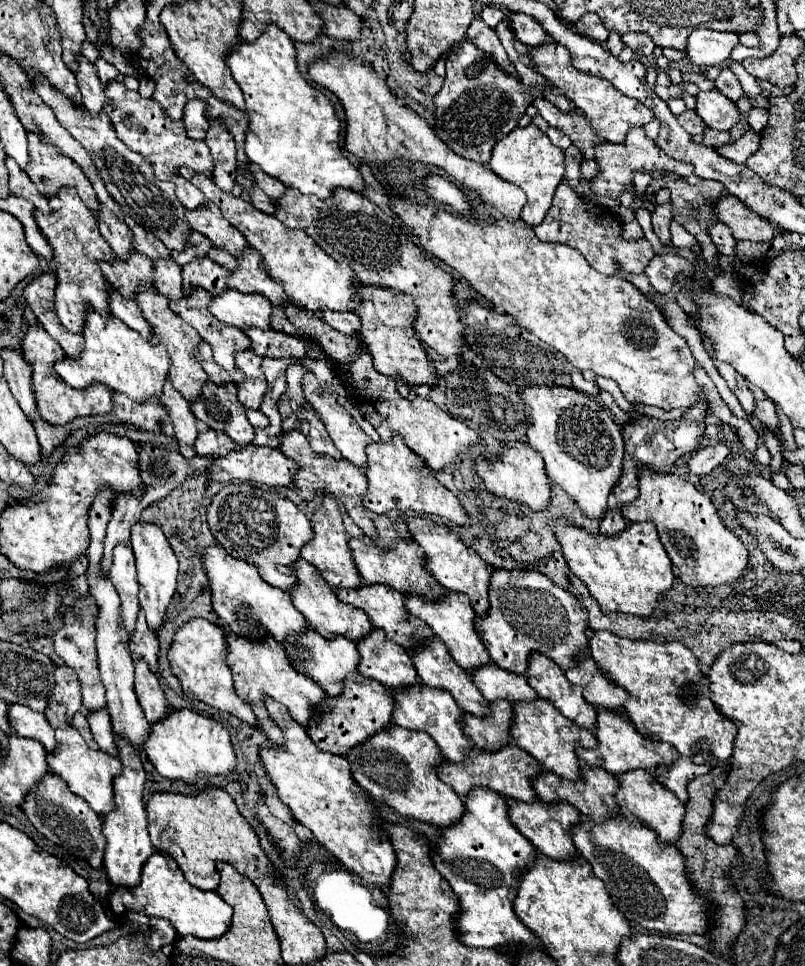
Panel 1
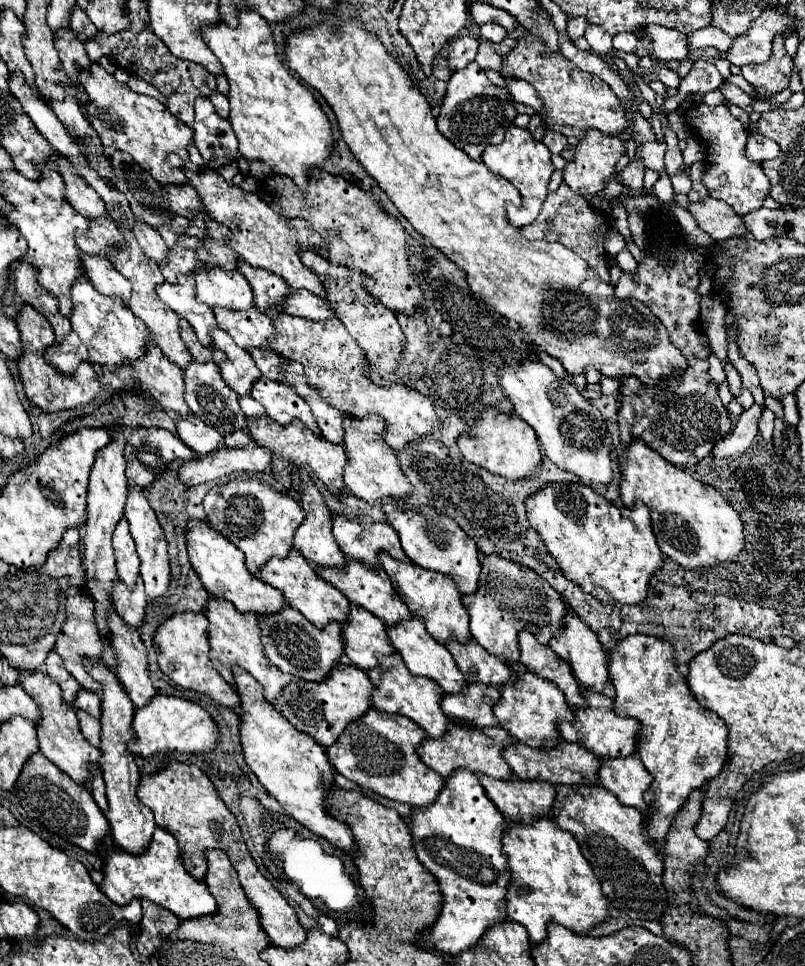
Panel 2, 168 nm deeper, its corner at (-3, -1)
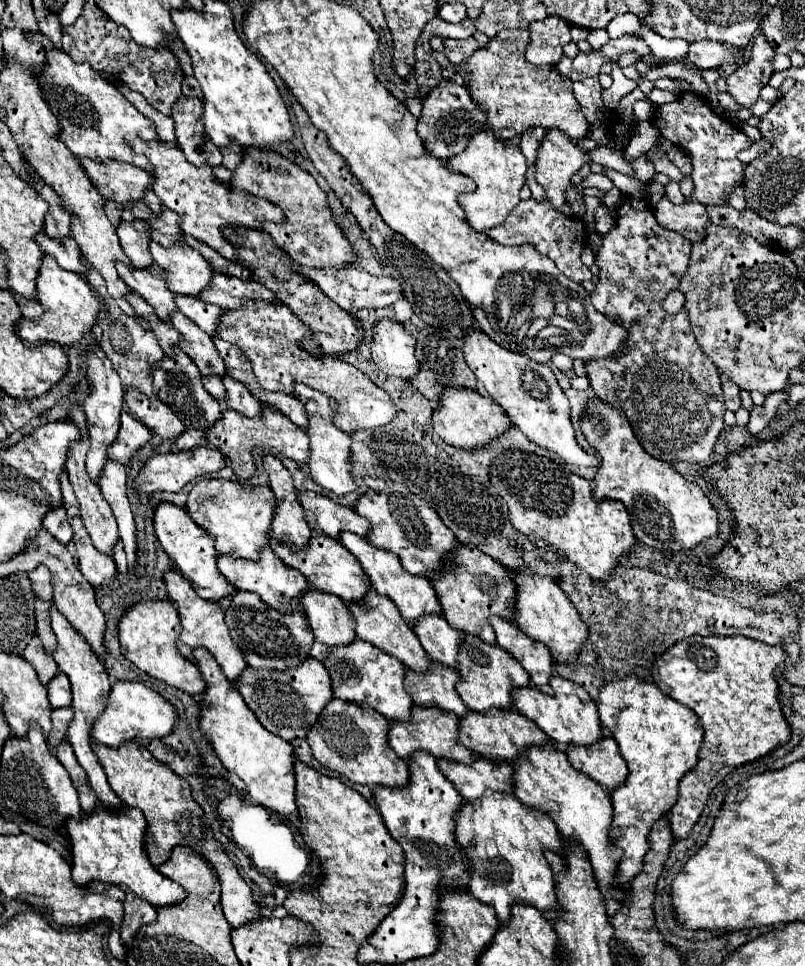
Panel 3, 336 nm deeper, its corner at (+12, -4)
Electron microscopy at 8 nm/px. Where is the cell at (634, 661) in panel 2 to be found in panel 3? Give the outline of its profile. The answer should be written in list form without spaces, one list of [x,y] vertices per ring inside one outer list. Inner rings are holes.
[[[635,676],[611,682],[601,690],[599,718],[617,740],[621,756],[627,760],[629,768],[625,782],[609,792],[613,804],[609,838],[623,850],[617,884],[629,884],[643,868],[653,822],[671,810],[677,802],[679,780],[697,764],[703,728],[691,708],[667,698],[653,682],[643,682]]]

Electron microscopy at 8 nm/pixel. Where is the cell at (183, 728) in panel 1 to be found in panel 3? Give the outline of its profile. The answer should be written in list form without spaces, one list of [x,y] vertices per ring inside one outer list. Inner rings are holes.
[[[119,680],[111,686],[107,706],[101,712],[101,716],[93,722],[93,738],[105,746],[117,748],[123,744],[123,740],[135,740],[135,738],[163,738],[167,736],[177,722],[177,710],[155,690],[147,688],[141,682],[129,682]]]

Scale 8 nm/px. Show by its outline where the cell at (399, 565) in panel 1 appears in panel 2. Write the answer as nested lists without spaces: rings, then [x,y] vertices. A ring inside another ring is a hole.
[[[334,515],[334,539],[350,561],[360,561],[370,567],[380,567],[378,553],[386,551],[394,559],[412,563],[404,557],[398,533],[388,523],[376,523],[370,517],[350,521]]]

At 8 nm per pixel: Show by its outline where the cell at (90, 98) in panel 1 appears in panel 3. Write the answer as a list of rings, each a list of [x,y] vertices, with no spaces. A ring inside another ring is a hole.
[[[49,12],[43,20],[39,20],[39,30],[53,42],[55,48],[61,48],[61,22],[57,12]]]

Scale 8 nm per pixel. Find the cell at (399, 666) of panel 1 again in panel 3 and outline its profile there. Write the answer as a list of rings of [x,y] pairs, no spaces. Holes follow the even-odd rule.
[[[309,590],[299,598],[315,638],[327,646],[341,646],[355,640],[355,622],[347,604],[333,594]]]

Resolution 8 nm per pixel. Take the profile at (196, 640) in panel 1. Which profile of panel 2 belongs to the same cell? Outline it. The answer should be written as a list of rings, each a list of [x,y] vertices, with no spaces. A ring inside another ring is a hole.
[[[178,613],[160,625],[154,635],[154,643],[158,647],[158,665],[176,685],[184,689],[192,689],[208,695],[222,707],[238,709],[240,697],[234,687],[230,687],[220,673],[216,673],[210,657],[208,657],[208,619],[204,613]]]

